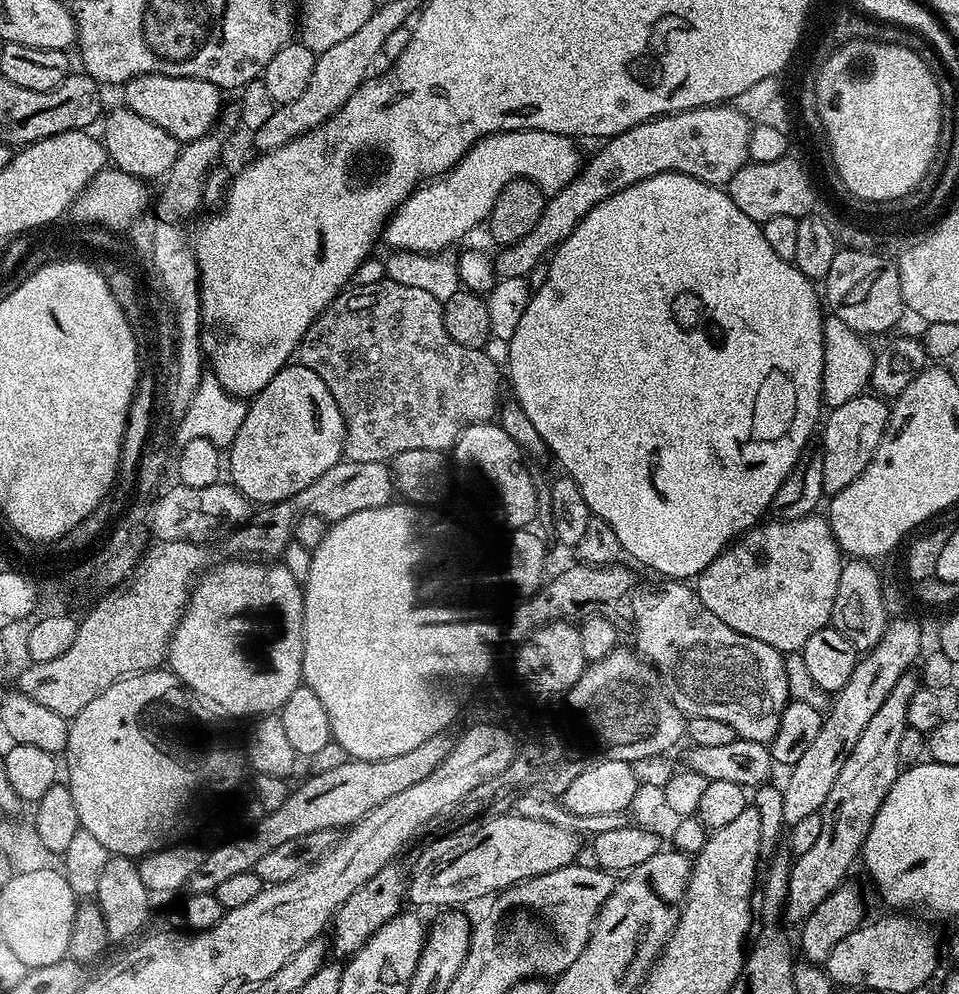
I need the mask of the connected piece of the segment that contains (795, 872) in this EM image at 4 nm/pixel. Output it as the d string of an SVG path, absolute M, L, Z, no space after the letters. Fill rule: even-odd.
M909 670L894 682L894 690L886 694L886 702L870 718L866 730L858 738L850 758L842 765L838 779L834 782L834 790L826 798L820 809L822 830L813 848L806 854L795 857L790 864L788 893L784 903L783 919L802 922L834 894L834 890L845 883L852 863L861 859L866 842L866 834L870 834L870 826L886 798L890 794L890 786L900 777L902 765L898 758L898 745L902 734L908 728L908 707L914 694L921 688L921 679L915 671Z

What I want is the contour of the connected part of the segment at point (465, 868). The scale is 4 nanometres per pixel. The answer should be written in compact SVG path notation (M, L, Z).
M515 814L490 818L490 822L482 822L475 830L462 830L434 842L418 858L418 866L414 866L406 900L409 905L417 904L420 908L456 910L464 906L460 904L491 897L512 884L575 864L581 845L577 833L562 830L562 826L553 826L550 822Z

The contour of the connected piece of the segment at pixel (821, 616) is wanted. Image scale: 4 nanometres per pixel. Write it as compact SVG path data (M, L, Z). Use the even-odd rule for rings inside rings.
M813 514L803 516L797 520L773 519L771 523L761 522L755 528L748 529L743 536L733 540L723 552L718 554L718 558L714 558L714 562L710 562L710 566L706 566L704 572L695 577L694 587L696 597L702 602L702 606L706 606L706 610L710 610L710 614L722 618L722 622L726 622L726 626L730 626L730 630L734 630L738 634L746 634L746 638L758 638L758 642L766 642L766 646L774 646L774 650L787 654L803 650L808 639L814 634L818 634L818 630L829 627L832 618L832 607L834 606L834 594L838 591L842 553L837 548L836 539L832 537L830 526L823 515Z

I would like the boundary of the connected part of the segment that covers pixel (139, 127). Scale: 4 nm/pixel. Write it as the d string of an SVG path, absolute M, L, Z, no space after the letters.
M117 106L112 113L105 115L102 120L104 132L102 139L108 151L109 161L114 165L115 171L125 172L145 182L159 181L167 177L168 172L174 166L182 147L181 141L175 140L162 126L154 126L146 118L134 114L134 110L123 106Z

